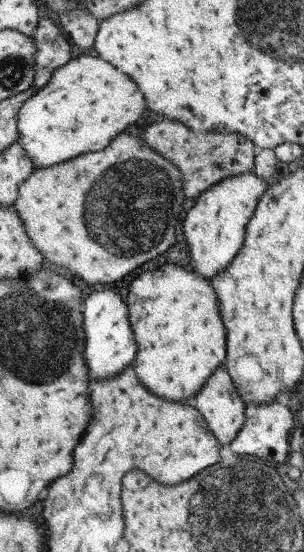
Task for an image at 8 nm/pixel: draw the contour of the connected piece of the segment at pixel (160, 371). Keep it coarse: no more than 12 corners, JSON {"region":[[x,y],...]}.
{"region":[[177,264],[125,296],[131,366],[190,401],[225,356],[209,282]]}

